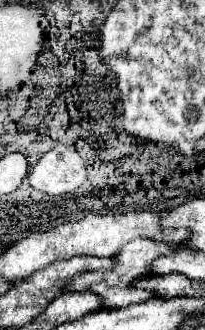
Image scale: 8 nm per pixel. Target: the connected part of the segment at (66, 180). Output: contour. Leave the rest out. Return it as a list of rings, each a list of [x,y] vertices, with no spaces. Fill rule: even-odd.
[[[57,145],[47,151],[27,175],[33,189],[49,195],[63,195],[75,191],[85,181],[87,169],[73,147]]]

